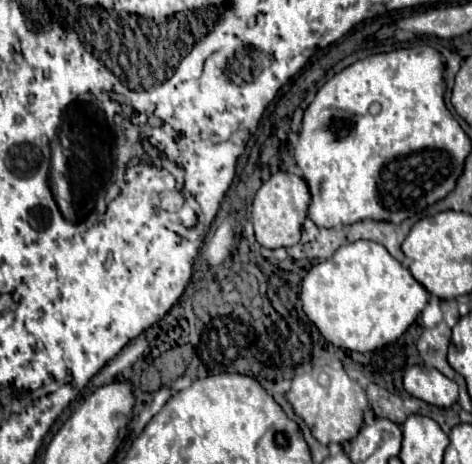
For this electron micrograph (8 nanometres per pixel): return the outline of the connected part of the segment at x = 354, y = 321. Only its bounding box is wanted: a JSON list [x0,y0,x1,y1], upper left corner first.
[300,241,428,353]

